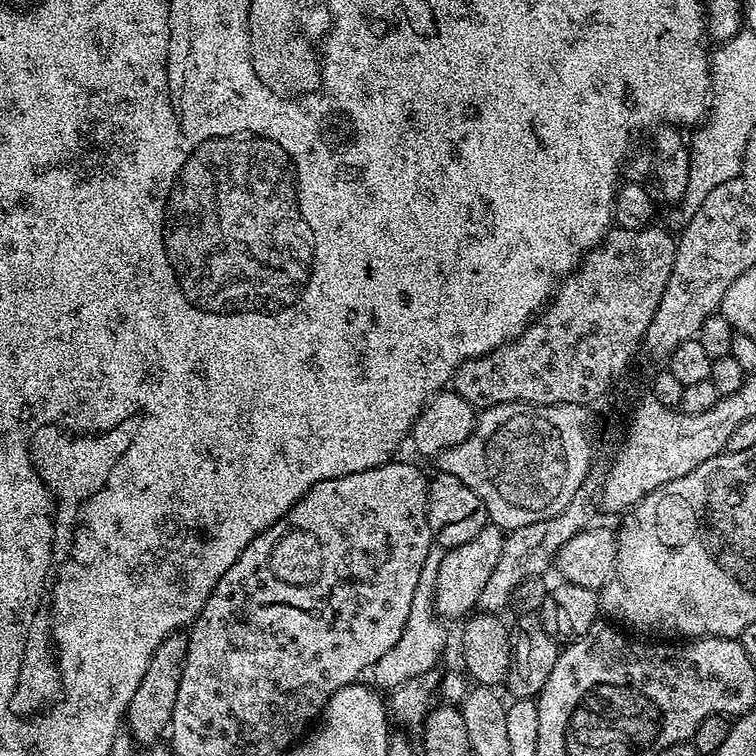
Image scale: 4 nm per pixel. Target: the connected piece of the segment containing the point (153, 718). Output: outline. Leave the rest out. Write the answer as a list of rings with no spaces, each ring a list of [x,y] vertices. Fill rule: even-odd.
[[[181,630],[172,632],[154,650],[150,658],[150,666],[146,666],[146,674],[142,674],[142,682],[138,682],[138,690],[134,690],[134,698],[130,698],[126,713],[126,732],[137,745],[147,746],[157,743],[160,735],[169,731],[174,714],[174,702],[178,702],[178,685],[182,683],[182,670],[186,666],[186,650],[188,649],[188,632]]]

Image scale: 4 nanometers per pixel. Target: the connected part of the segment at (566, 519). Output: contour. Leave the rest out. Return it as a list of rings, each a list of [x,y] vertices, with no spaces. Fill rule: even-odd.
[[[596,470],[589,471],[573,500],[561,513],[552,518],[546,518],[545,521],[533,522],[530,526],[513,528],[505,535],[502,555],[498,557],[498,566],[494,566],[486,587],[482,589],[479,611],[493,614],[503,613],[503,608],[507,609],[511,605],[514,590],[518,590],[522,582],[535,576],[544,576],[547,568],[551,569],[555,565],[558,550],[562,550],[562,546],[566,546],[570,538],[574,538],[581,530],[593,523],[592,515],[598,512],[594,501],[597,499],[598,485],[601,480],[601,473],[596,473]]]

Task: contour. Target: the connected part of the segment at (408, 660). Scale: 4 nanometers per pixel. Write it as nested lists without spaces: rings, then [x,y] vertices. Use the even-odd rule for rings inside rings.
[[[420,581],[414,588],[414,597],[410,606],[410,615],[406,618],[406,626],[393,649],[388,650],[371,668],[370,674],[374,676],[373,685],[379,689],[393,690],[406,684],[408,679],[417,677],[422,672],[435,669],[439,663],[446,646],[445,623],[436,615],[433,606],[433,594],[436,588],[420,588]]]

